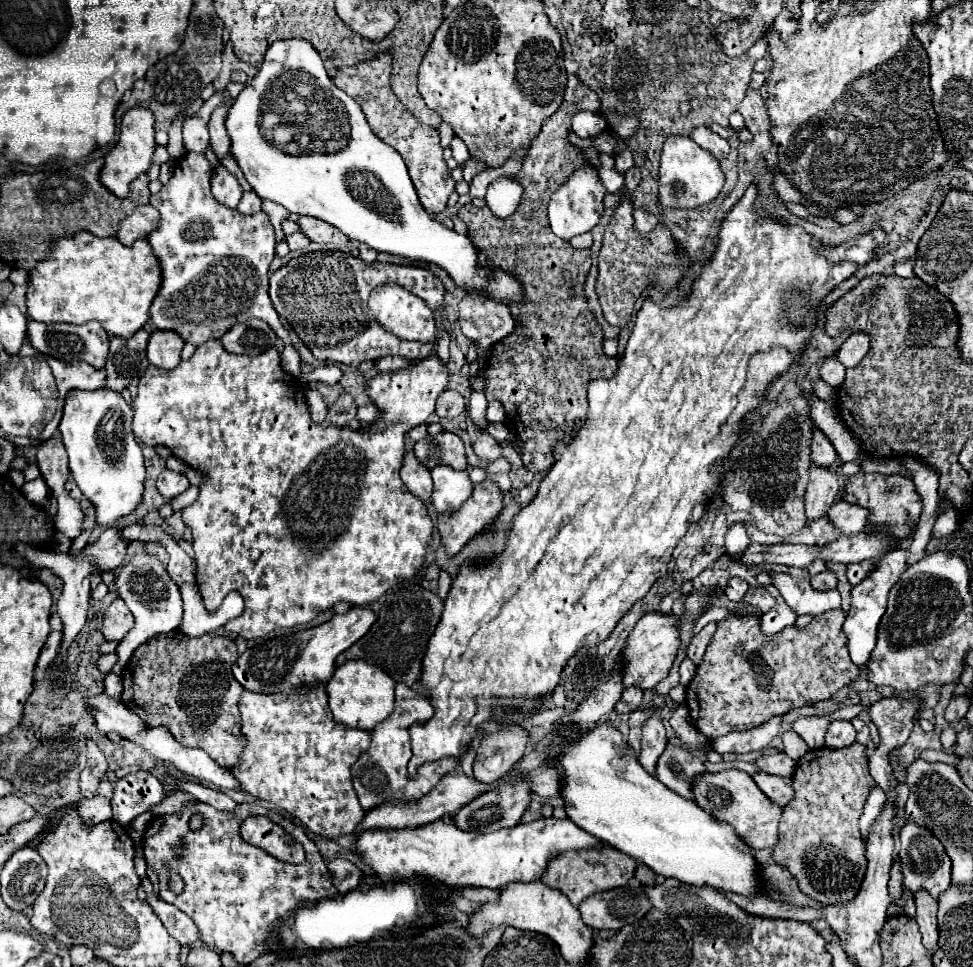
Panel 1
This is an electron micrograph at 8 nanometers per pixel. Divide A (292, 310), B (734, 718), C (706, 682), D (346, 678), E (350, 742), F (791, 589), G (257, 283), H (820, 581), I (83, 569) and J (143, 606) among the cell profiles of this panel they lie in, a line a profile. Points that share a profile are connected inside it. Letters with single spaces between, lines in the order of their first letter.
A
B C
D
E
F
G
H
I
J

